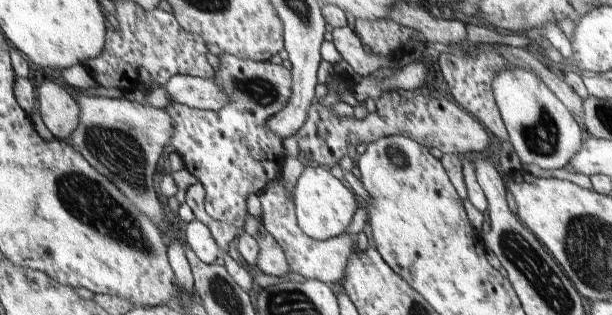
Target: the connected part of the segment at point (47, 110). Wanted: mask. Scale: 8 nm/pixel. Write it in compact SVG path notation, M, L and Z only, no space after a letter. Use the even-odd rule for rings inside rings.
M44 81L37 91L38 107L46 127L55 138L69 141L79 126L79 103L64 87L51 81Z

